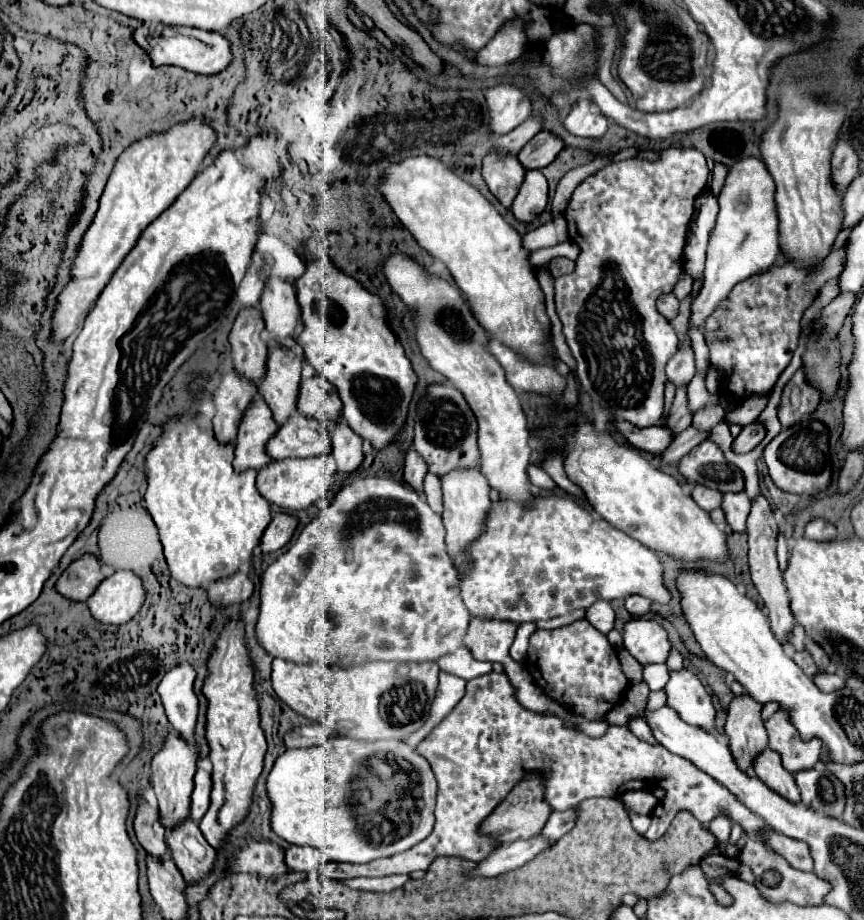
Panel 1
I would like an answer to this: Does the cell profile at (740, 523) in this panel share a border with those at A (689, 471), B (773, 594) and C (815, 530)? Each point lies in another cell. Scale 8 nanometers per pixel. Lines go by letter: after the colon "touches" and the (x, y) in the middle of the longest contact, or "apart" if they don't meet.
A: touches (732, 492)
B: touches (748, 515)
C: apart

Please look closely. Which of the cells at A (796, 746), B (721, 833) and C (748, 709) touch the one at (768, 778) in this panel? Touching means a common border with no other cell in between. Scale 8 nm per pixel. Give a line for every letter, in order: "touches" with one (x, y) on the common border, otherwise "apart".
A: touches (780, 760)
B: apart
C: touches (756, 757)

